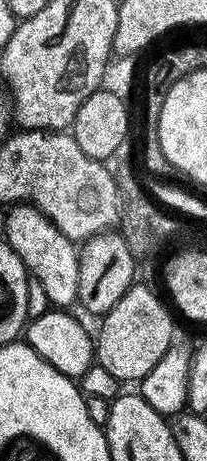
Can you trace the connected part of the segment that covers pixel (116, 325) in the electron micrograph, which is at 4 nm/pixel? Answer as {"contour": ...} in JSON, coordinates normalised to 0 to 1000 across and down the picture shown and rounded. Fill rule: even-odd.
{"contour":[[[647,616],[483,692],[488,709],[459,716],[459,785],[517,798],[570,831],[676,831],[681,822],[787,781],[787,772],[841,748],[836,690],[816,683],[821,666],[778,657],[778,646],[720,620]]]}

